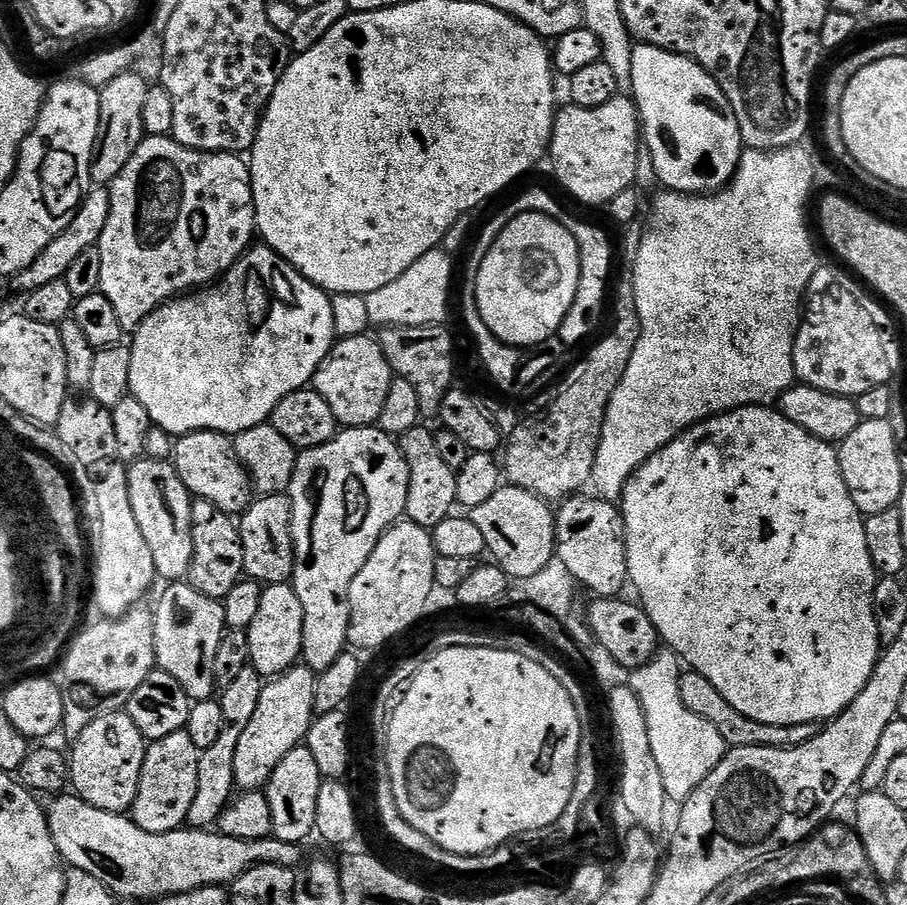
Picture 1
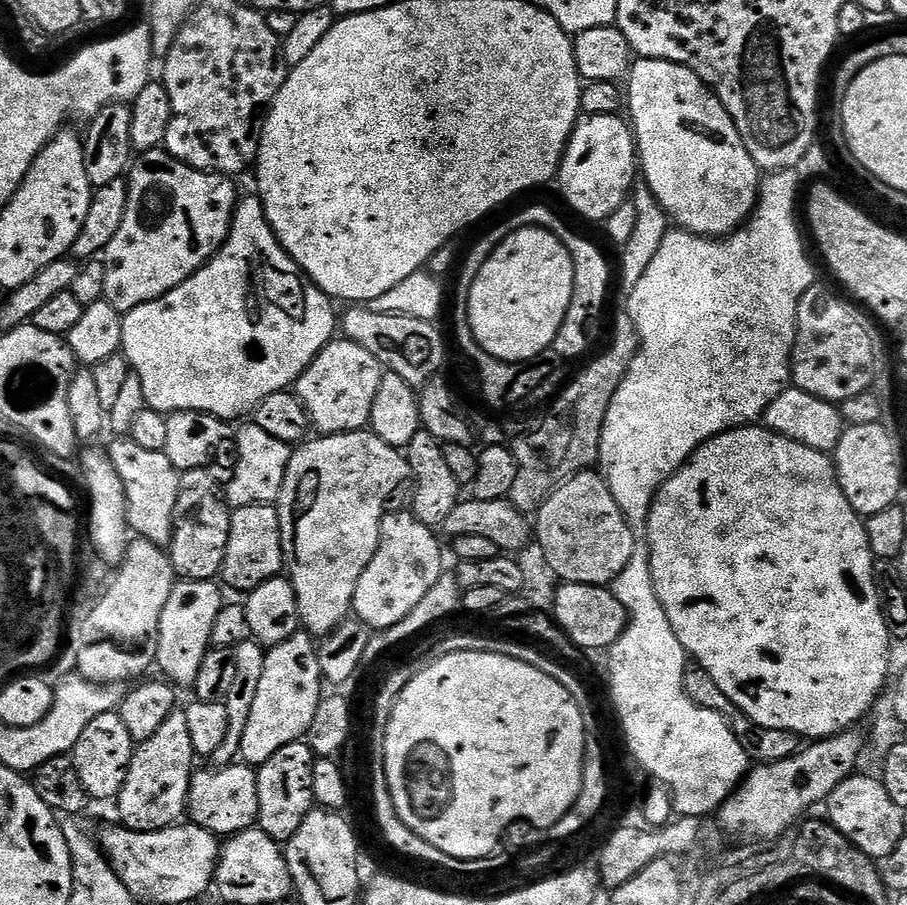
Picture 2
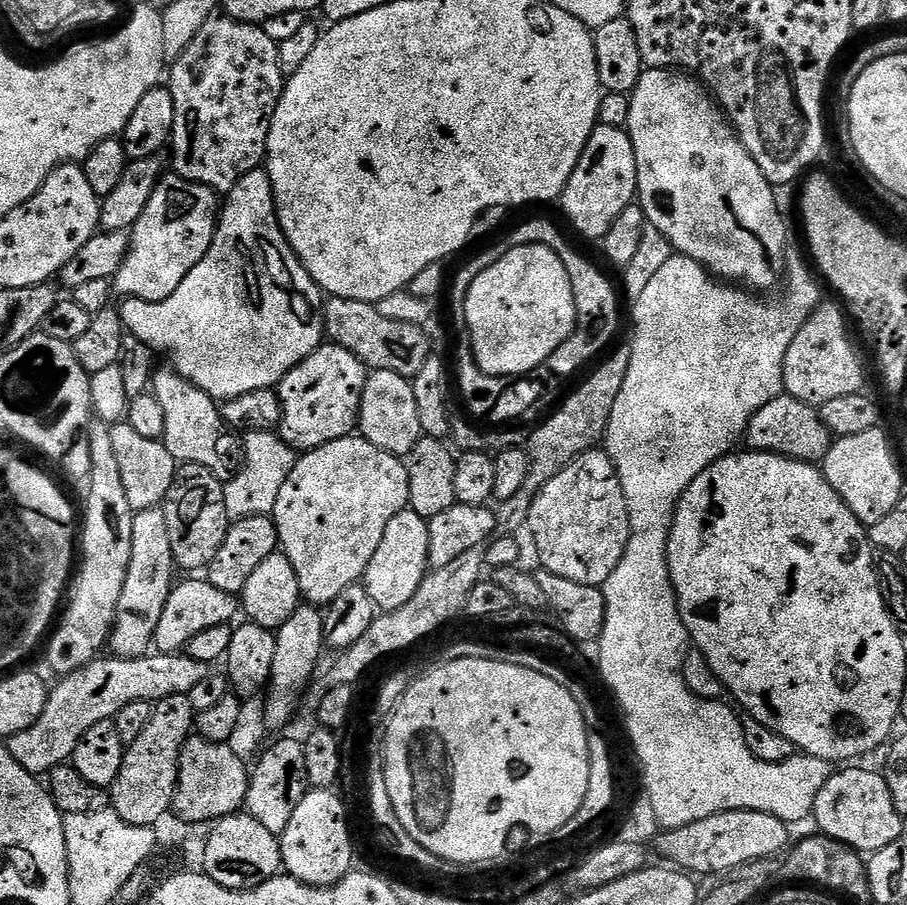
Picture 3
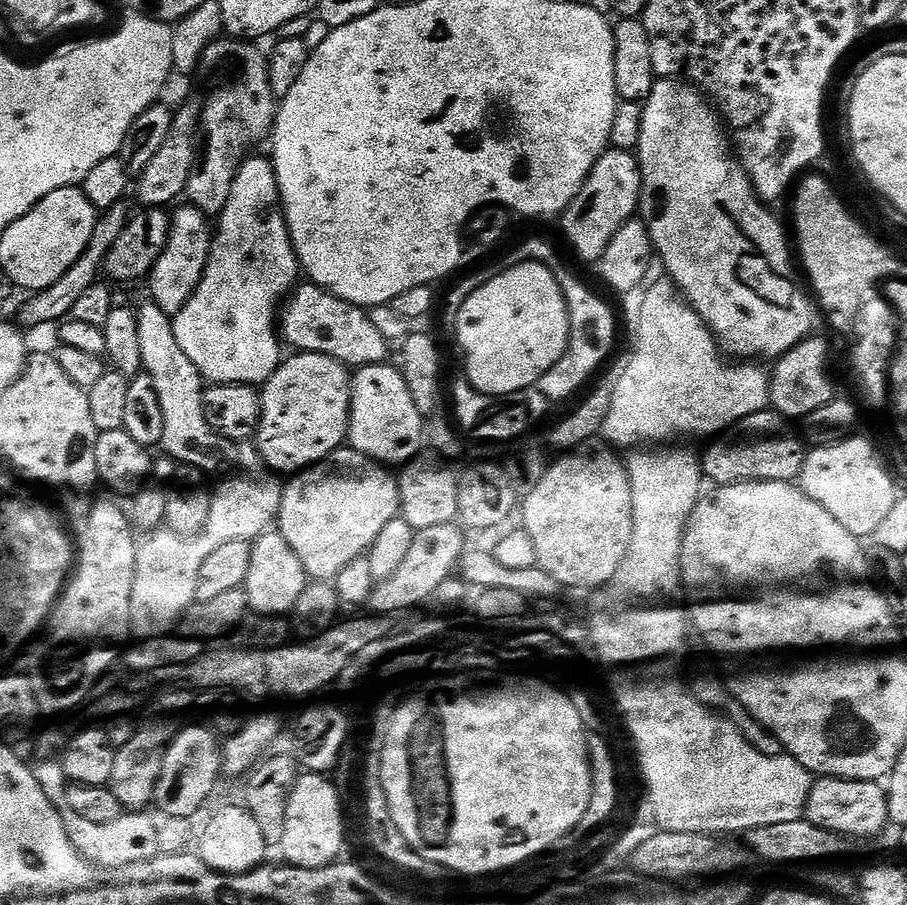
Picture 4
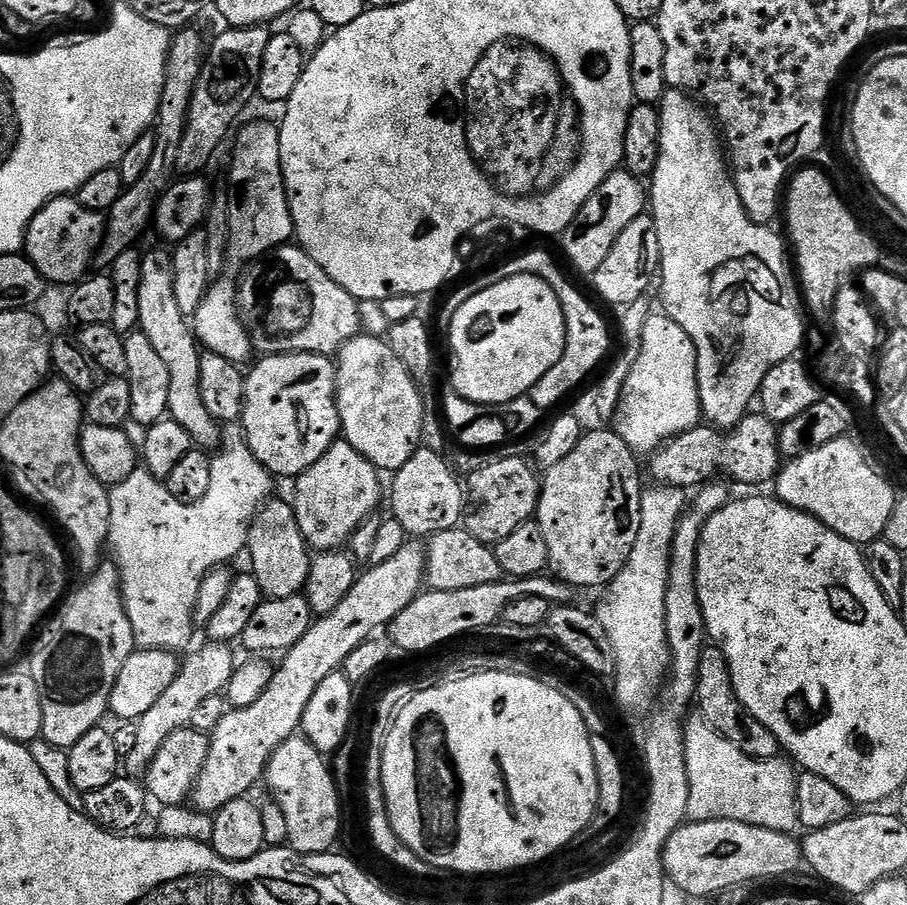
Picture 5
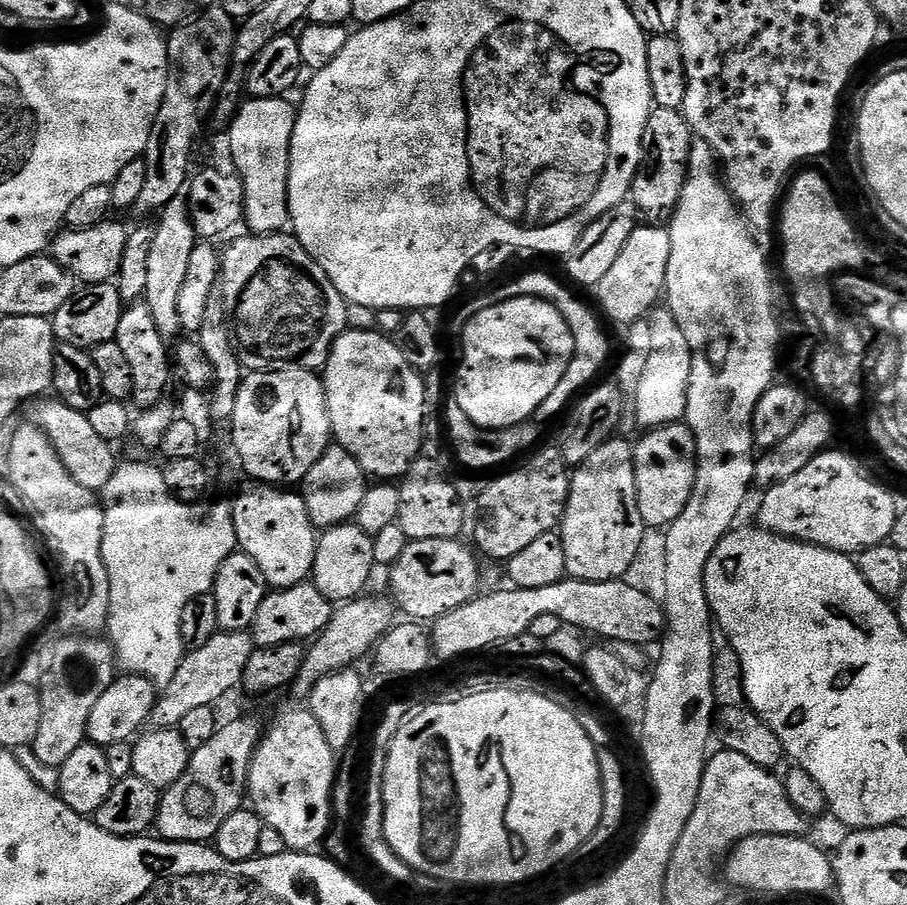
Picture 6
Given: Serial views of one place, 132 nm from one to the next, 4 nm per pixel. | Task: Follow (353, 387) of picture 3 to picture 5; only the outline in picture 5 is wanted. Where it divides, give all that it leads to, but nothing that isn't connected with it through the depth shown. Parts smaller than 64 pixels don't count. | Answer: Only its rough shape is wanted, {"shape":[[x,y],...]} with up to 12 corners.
{"shape":[[305,352],[244,376],[252,459],[295,478],[341,435],[336,370]]}

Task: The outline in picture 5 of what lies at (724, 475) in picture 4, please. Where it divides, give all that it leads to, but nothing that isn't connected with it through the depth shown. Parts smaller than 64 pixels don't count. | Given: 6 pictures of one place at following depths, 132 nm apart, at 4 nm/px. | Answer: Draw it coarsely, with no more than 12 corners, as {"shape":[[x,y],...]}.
{"shape":[[749,414],[723,440],[697,426],[651,457],[657,485],[692,488],[724,471],[775,481],[777,425]]}

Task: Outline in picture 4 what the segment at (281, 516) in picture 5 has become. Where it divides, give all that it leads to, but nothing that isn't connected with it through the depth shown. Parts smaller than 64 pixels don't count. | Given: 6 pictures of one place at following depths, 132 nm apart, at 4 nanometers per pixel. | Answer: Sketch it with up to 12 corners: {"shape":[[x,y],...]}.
{"shape":[[281,532],[256,537],[243,587],[264,618],[291,613],[308,572]]}

